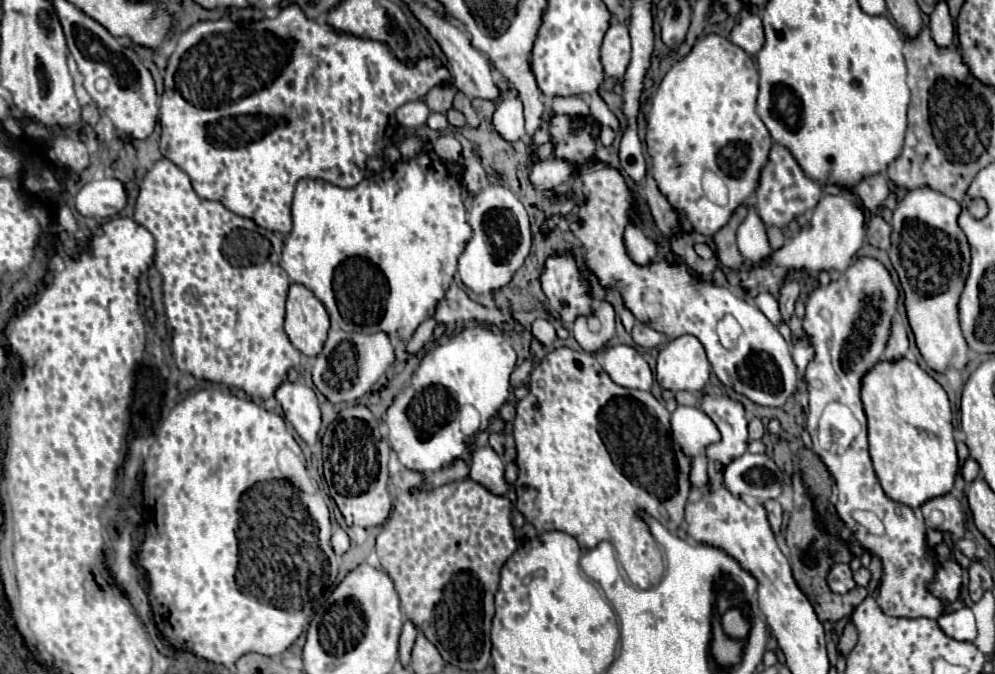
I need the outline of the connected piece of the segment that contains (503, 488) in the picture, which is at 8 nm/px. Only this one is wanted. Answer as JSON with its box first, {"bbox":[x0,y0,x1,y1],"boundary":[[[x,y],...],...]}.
{"bbox":[470,447,508,495],"boundary":[[[492,447],[474,449],[470,459],[470,479],[478,481],[496,495],[504,495],[508,491],[508,483],[504,479],[504,463]]]}

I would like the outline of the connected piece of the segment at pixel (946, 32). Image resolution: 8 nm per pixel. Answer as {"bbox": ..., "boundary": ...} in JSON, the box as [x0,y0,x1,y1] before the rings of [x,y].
{"bbox":[930,1,954,49],"boundary":[[[940,1],[930,15],[930,33],[940,49],[946,49],[954,43],[954,23],[950,19],[948,5],[944,1]]]}

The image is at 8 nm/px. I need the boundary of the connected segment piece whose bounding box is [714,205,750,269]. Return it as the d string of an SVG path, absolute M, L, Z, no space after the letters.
M740 205L740 207L734 211L732 219L714 235L720 263L726 265L726 267L732 267L732 269L742 269L742 267L748 269L748 267L750 267L750 265L746 265L744 257L740 255L740 251L738 251L738 247L736 247L736 229L738 229L738 225L746 219L746 211L748 211L748 209L746 209L744 205Z

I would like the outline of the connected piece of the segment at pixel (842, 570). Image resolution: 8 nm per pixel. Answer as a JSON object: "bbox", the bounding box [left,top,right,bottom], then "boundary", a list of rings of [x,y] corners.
{"bbox":[826,563,856,593],"boundary":[[[834,563],[826,581],[834,593],[848,593],[856,585],[852,579],[852,569],[846,563]]]}

